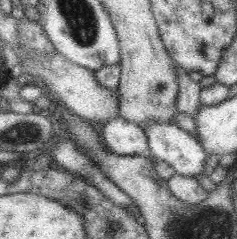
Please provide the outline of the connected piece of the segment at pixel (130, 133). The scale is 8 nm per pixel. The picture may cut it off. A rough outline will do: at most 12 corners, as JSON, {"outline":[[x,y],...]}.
{"outline":[[117,117],[103,125],[109,151],[149,156],[147,135]]}

